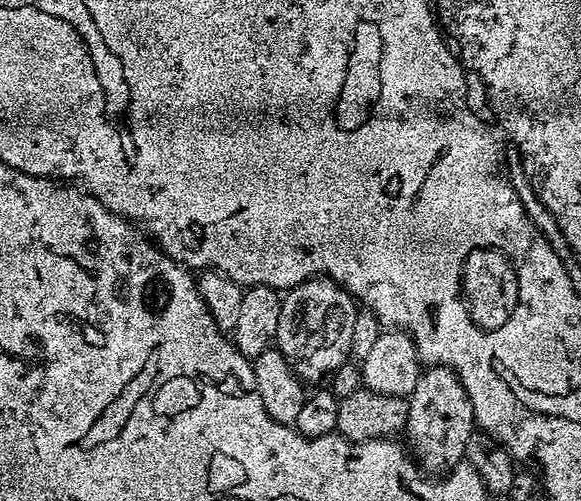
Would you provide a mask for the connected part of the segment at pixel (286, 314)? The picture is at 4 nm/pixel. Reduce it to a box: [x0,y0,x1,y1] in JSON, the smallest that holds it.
[276,277,359,384]

